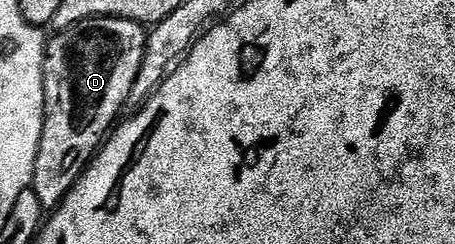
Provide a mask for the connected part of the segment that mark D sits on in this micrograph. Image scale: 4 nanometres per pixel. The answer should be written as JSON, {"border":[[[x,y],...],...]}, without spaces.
{"border":[[[93,17],[66,29],[62,33],[54,33],[46,43],[46,58],[44,59],[44,103],[46,114],[44,115],[44,127],[40,135],[40,147],[36,155],[36,167],[34,168],[34,184],[32,186],[36,199],[40,199],[43,210],[53,211],[62,204],[62,201],[72,191],[72,187],[80,178],[87,165],[94,160],[96,150],[105,142],[108,134],[115,128],[119,120],[118,112],[127,108],[126,100],[132,91],[132,83],[136,83],[136,75],[140,75],[140,63],[144,63],[144,51],[146,50],[147,30],[140,23],[120,19],[119,17]]]}

